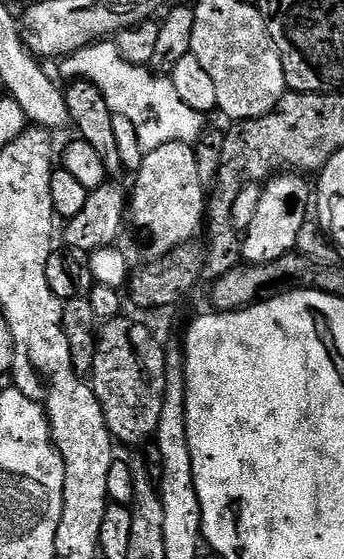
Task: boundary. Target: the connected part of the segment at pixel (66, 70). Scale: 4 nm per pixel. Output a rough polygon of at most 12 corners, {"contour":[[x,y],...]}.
{"contour":[[100,40],[58,63],[137,138],[171,138],[170,77]]}

